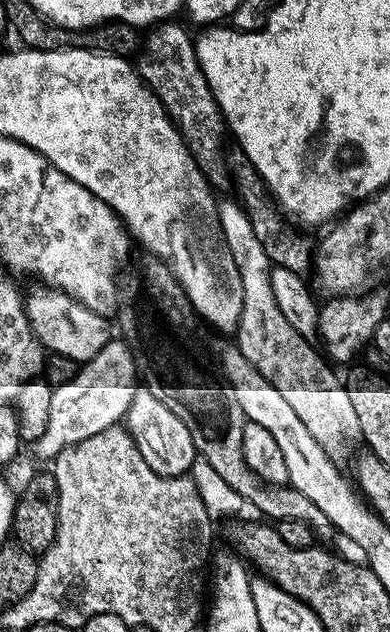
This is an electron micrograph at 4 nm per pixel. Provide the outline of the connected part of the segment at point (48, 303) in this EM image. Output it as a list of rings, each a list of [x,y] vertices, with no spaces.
[[[36,285],[24,298],[24,309],[30,321],[31,329],[41,345],[51,353],[69,356],[74,361],[86,363],[96,357],[113,337],[110,322],[67,293],[50,286]]]

